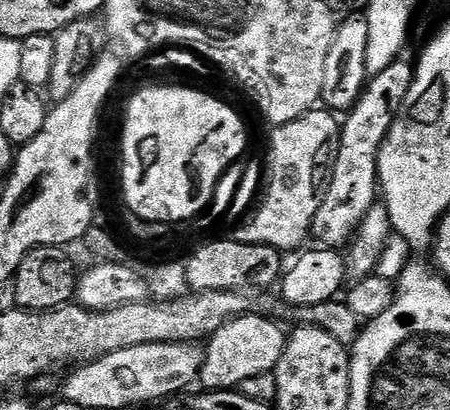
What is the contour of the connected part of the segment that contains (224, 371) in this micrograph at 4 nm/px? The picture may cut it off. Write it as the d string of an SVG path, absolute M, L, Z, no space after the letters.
M243 314L240 318L232 318L227 324L220 326L208 339L205 346L204 362L200 368L199 382L205 390L231 390L240 387L243 380L251 380L251 376L272 374L279 364L279 356L283 356L286 331L281 331L274 319L264 314Z

